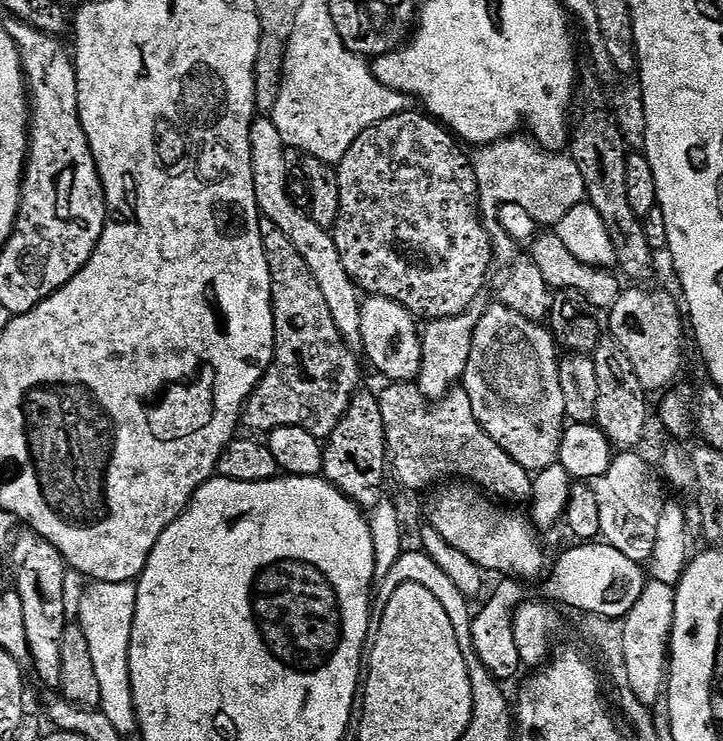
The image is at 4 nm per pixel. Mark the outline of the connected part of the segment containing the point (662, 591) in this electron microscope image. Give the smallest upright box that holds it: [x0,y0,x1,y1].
[623,579,676,706]

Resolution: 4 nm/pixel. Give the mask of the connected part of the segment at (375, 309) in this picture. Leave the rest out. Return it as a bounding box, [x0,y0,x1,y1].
[361,295,423,382]

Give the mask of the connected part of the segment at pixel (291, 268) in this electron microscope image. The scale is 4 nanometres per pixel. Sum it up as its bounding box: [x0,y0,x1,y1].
[242,219,360,438]

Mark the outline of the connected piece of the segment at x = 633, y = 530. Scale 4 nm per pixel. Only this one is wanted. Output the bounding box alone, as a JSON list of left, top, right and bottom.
[599,450,666,564]

